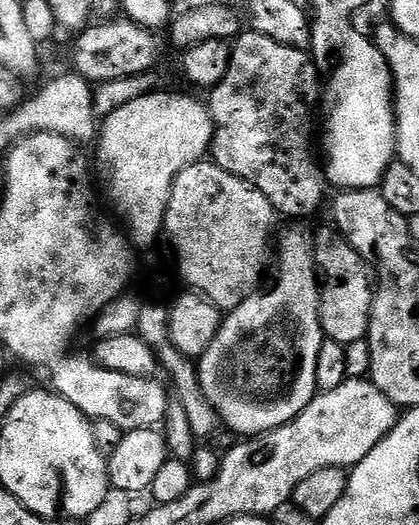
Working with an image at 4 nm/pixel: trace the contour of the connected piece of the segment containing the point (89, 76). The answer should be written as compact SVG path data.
M105 20L96 26L90 24L74 37L72 69L91 84L102 84L148 75L157 60L157 42L154 31L145 30L128 20Z

